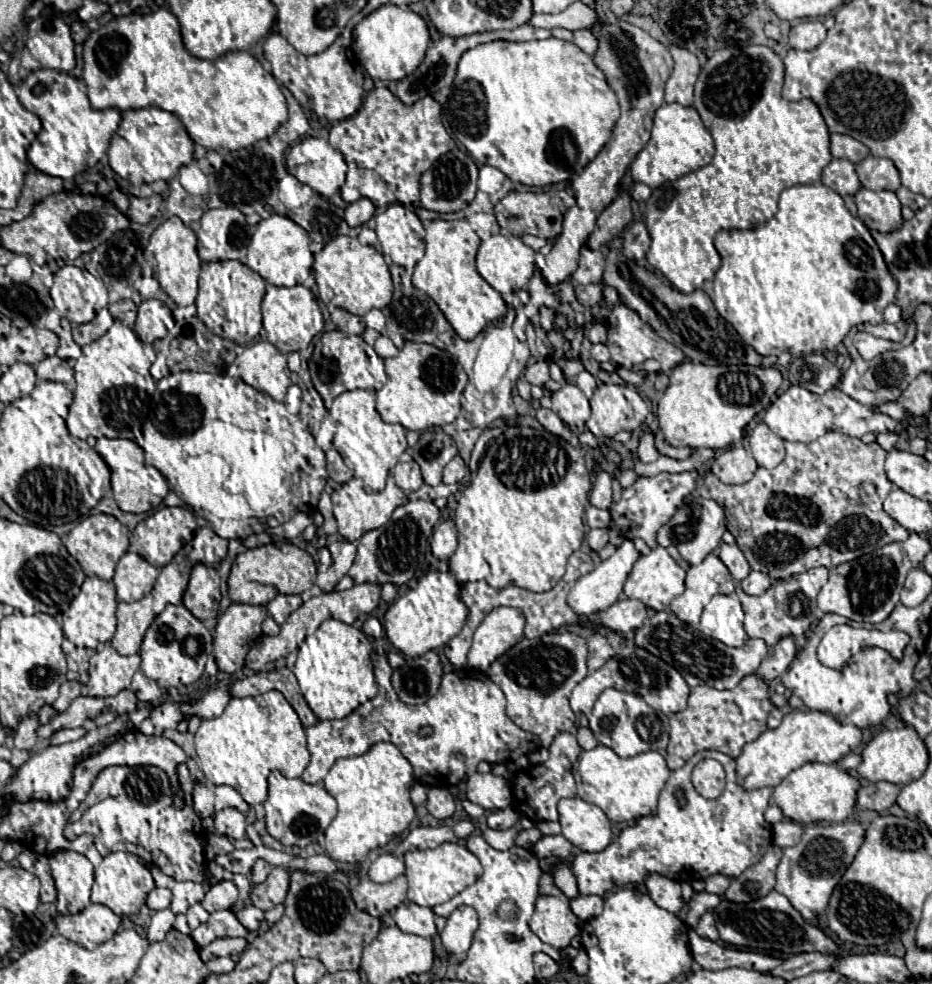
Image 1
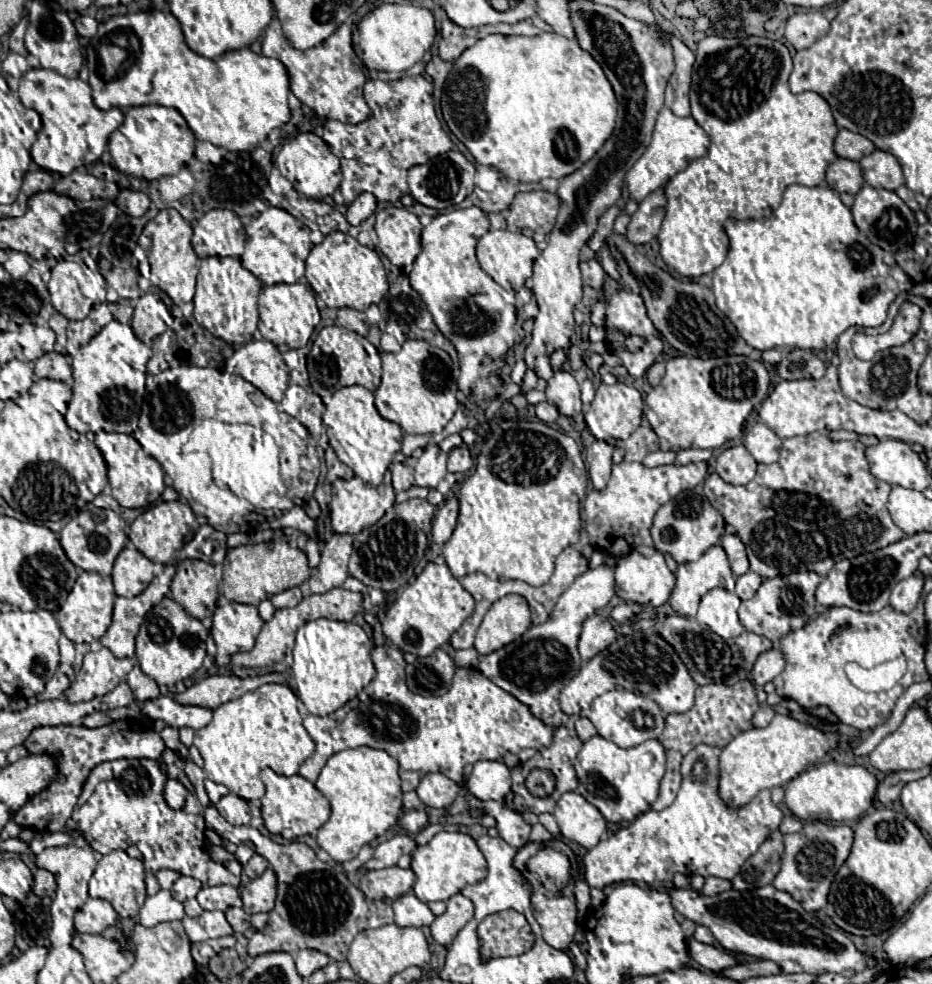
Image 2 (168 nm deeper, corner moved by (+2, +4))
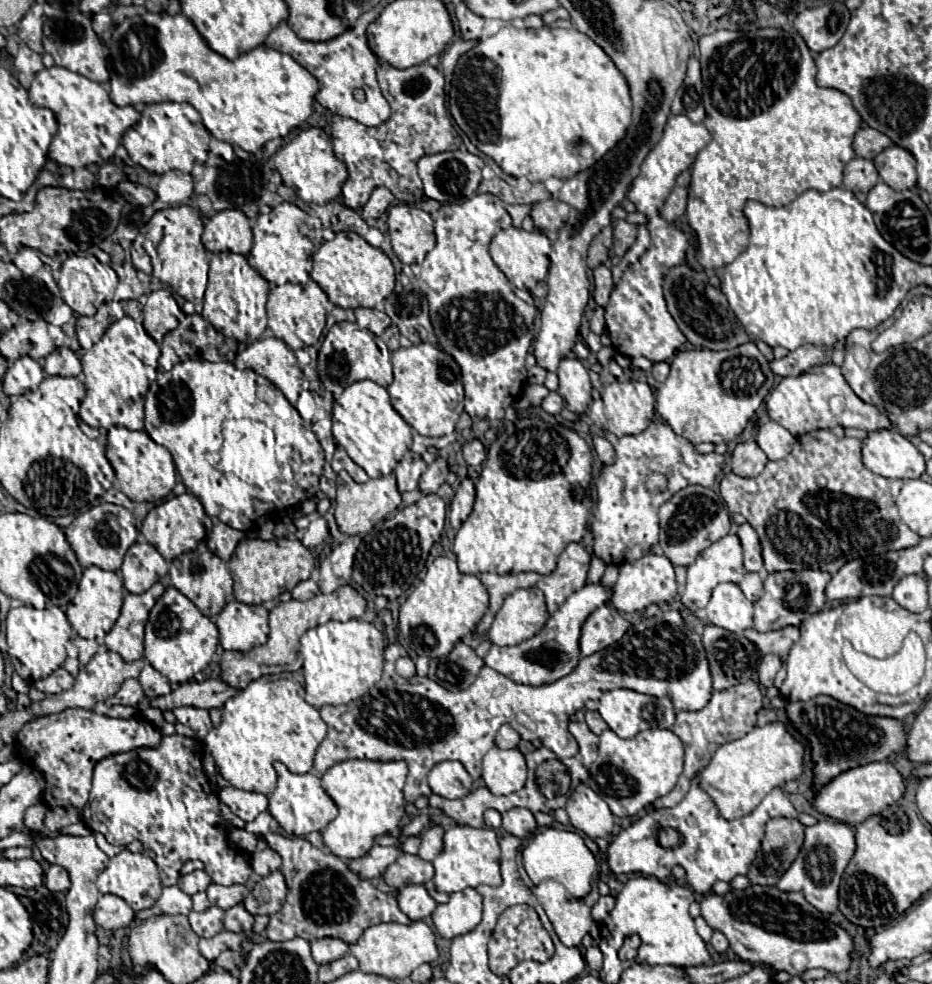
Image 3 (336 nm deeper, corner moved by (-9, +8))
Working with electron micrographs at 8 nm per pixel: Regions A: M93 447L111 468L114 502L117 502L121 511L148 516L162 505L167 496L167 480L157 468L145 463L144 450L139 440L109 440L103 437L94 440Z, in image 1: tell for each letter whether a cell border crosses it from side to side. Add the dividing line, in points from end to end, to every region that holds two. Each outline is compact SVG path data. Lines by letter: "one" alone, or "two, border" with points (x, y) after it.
A: one

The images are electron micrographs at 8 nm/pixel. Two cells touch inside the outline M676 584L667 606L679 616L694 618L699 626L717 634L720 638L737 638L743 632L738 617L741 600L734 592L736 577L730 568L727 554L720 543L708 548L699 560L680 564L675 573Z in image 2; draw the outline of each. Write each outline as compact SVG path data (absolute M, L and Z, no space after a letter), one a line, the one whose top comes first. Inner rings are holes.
M720 543L708 548L699 560L680 564L675 573L675 578L675 588L671 592L667 606L673 608L671 612L688 618L694 618L697 615L701 597L707 591L712 590L712 588L723 588L732 592L736 586L736 577L733 575L727 554Z
M712 588L701 597L694 620L720 638L737 638L743 632L738 617L741 600L736 592Z

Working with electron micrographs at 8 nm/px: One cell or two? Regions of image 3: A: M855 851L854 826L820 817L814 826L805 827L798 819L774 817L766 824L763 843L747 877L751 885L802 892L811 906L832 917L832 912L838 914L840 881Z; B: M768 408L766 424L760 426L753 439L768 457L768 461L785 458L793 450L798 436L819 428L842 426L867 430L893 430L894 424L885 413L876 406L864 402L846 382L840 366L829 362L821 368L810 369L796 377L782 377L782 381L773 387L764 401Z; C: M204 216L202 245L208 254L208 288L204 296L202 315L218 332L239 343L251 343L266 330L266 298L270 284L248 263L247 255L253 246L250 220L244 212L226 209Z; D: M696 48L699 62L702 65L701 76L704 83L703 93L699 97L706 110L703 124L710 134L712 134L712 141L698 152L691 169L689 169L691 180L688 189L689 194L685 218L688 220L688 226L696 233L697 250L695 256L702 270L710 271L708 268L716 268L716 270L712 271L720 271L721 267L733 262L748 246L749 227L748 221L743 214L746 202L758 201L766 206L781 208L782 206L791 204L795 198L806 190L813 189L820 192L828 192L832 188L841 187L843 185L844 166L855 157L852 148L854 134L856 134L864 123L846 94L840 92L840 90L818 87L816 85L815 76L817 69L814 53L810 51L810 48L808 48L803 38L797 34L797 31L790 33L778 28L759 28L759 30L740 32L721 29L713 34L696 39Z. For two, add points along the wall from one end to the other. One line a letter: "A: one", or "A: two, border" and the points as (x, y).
A: two, border (805, 827), (803, 841), (796, 857), (774, 884)
B: two, border (767, 418), (778, 421), (793, 435), (797, 436)
C: two, border (206, 250), (213, 252), (233, 251), (246, 256)
D: one

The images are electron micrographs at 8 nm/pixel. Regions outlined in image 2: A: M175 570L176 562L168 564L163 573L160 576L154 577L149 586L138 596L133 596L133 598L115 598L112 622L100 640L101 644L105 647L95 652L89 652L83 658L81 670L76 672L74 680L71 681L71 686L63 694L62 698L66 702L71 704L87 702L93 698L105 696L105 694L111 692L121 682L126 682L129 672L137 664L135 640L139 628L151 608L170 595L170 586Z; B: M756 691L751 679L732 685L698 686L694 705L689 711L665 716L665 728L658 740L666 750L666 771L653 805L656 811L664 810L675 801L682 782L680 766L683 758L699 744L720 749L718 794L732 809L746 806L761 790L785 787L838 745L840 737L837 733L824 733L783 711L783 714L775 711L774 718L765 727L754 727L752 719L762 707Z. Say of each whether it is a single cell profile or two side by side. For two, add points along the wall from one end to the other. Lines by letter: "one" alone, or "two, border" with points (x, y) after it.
A: two, border (104, 647), (117, 657), (133, 657), (135, 659)
B: two, border (753, 727), (739, 733), (720, 749)

